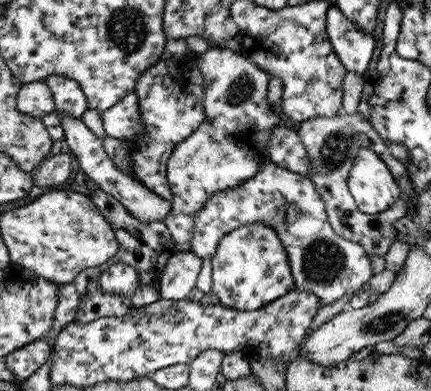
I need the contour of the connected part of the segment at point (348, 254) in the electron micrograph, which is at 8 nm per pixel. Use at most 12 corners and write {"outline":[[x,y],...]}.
{"outline":[[271,160],[195,215],[210,259],[256,222],[279,234],[295,287],[323,307],[373,277],[309,175]]}

